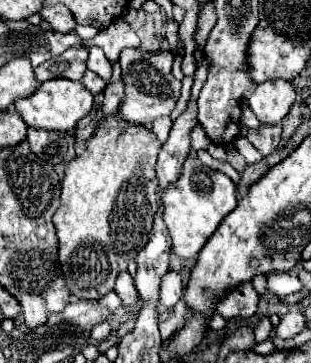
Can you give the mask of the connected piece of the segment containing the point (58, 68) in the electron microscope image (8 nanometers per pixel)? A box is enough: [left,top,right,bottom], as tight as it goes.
[34,48,88,82]

